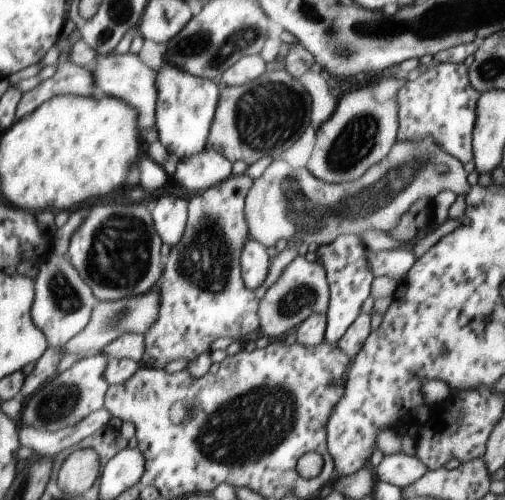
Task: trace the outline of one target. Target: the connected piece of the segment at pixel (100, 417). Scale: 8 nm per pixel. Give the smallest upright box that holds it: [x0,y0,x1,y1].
[20,407,112,455]

